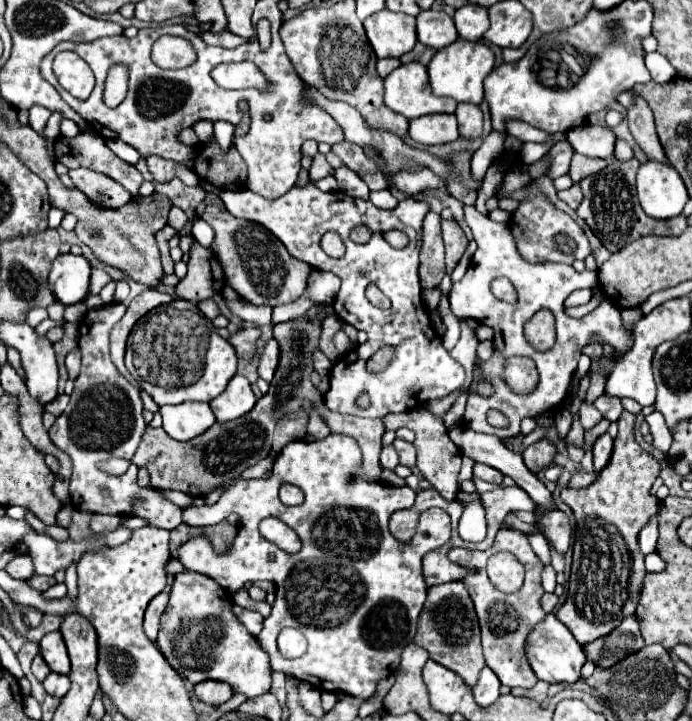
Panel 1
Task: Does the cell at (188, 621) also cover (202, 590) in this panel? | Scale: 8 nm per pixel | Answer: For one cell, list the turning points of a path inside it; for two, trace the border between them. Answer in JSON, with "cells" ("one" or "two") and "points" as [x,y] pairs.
{"cells":"one","points":[[198,609]]}

